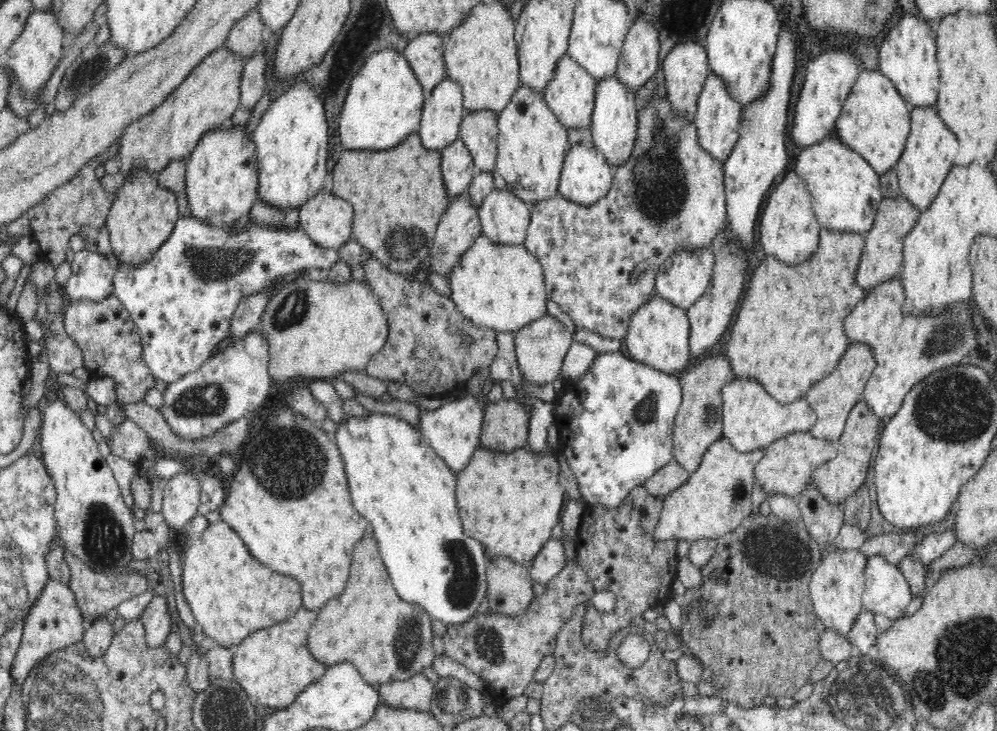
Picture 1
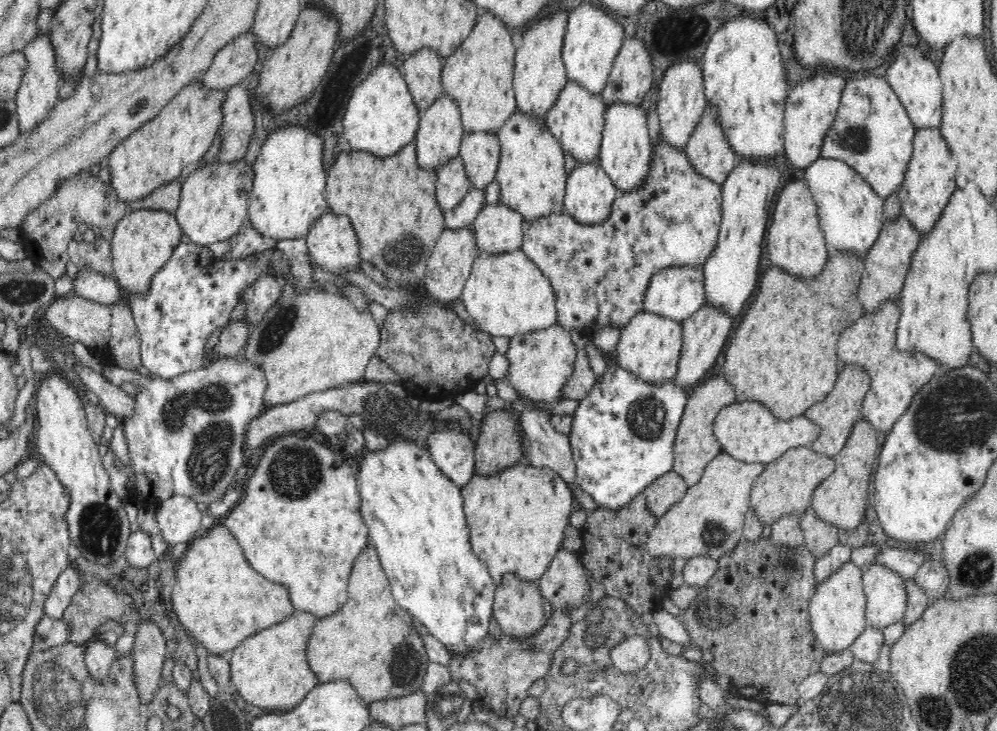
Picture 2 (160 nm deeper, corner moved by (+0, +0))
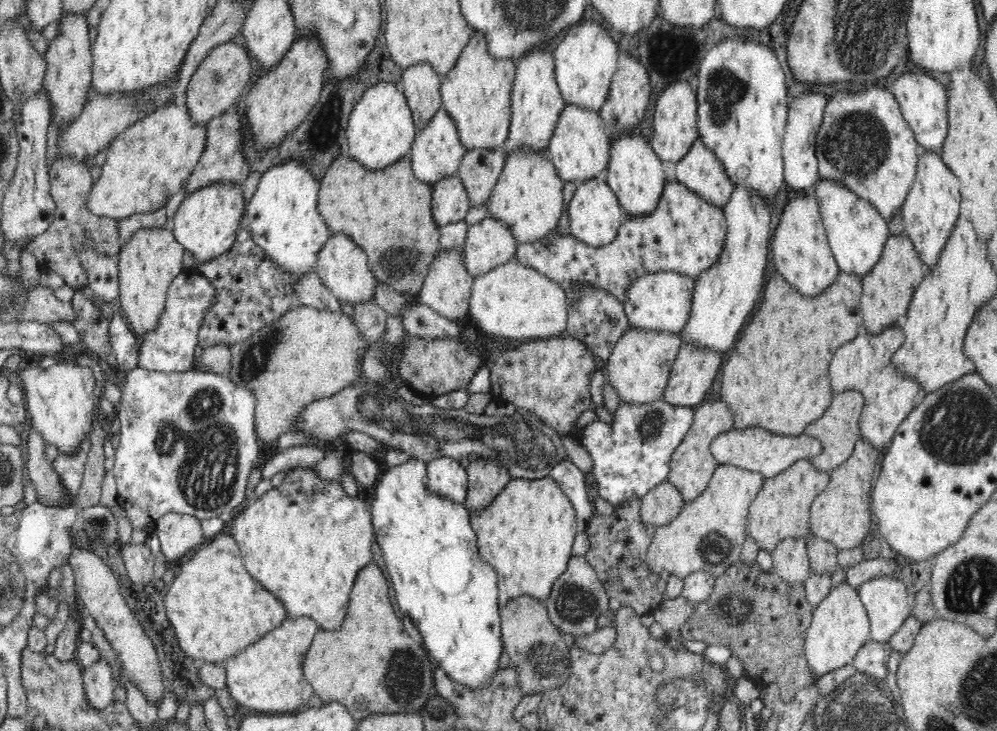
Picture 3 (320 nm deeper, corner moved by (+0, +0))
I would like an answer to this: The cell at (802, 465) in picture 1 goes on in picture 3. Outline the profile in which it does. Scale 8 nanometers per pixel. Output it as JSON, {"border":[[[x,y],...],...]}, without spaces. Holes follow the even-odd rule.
{"border":[[[810,459],[798,460],[786,470],[763,481],[756,499],[749,508],[747,533],[761,550],[775,552],[784,538],[804,539],[809,534],[810,507],[812,502],[826,489],[831,477],[813,467]]]}

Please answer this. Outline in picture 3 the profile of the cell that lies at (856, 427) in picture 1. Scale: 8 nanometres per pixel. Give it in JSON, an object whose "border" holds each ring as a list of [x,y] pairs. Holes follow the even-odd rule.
{"border":[[[861,437],[848,460],[832,470],[826,489],[812,502],[809,521],[812,535],[831,542],[837,550],[866,545],[871,527],[872,474],[878,464],[879,451]]]}

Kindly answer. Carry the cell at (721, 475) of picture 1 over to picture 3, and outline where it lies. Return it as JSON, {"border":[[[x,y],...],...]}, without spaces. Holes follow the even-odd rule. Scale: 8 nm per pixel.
{"border":[[[719,464],[710,478],[708,489],[694,501],[685,504],[680,515],[668,525],[654,529],[654,536],[647,551],[648,568],[652,572],[666,571],[669,575],[686,578],[696,570],[705,570],[718,577],[741,558],[742,546],[747,533],[748,514],[765,478],[759,472],[750,472],[729,464]]]}

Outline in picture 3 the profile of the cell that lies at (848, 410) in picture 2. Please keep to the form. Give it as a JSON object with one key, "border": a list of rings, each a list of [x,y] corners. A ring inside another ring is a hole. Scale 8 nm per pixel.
{"border":[[[846,390],[846,392],[838,392],[834,394],[834,400],[830,404],[830,410],[826,410],[826,414],[818,420],[814,420],[812,424],[808,424],[805,428],[805,434],[810,438],[820,441],[823,446],[821,454],[815,455],[810,461],[813,467],[820,472],[831,473],[836,466],[840,466],[848,460],[848,456],[852,454],[856,442],[862,437],[860,434],[859,420],[860,413],[864,406],[864,397],[860,392],[855,390]]]}

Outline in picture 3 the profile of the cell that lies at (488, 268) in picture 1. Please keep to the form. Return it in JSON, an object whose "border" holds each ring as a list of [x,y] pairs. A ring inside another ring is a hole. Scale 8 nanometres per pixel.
{"border":[[[514,256],[473,278],[468,315],[473,316],[481,330],[495,338],[522,342],[530,339],[565,335],[568,311],[566,293],[558,282],[525,266]]]}

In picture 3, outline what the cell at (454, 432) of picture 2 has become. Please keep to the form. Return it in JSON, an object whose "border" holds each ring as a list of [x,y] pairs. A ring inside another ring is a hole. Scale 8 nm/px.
{"border":[[[442,456],[427,462],[426,490],[454,503],[464,504],[468,496],[468,477],[459,460]]]}

